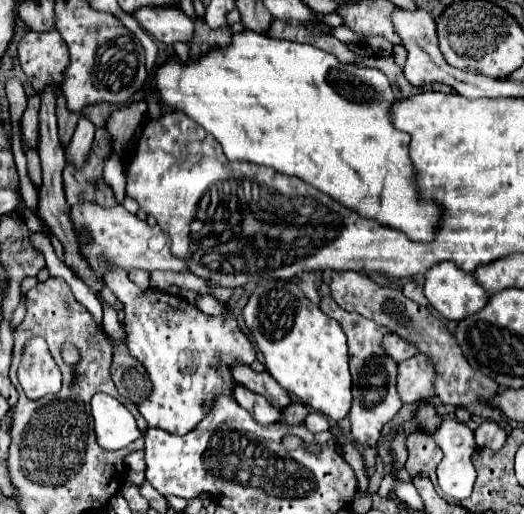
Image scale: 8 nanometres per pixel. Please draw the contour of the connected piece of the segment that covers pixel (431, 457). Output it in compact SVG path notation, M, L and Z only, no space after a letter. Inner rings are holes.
M413 431L407 435L407 447L409 447L409 459L405 469L411 477L415 475L427 475L431 479L436 491L442 496L443 493L438 485L436 469L439 461L443 459L443 452L428 433Z

